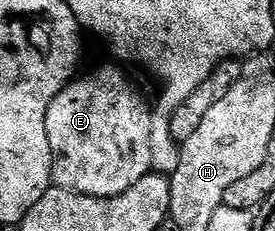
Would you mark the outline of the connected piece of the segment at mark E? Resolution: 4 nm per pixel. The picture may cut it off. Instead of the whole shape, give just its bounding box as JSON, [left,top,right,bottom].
[46,64,152,197]

